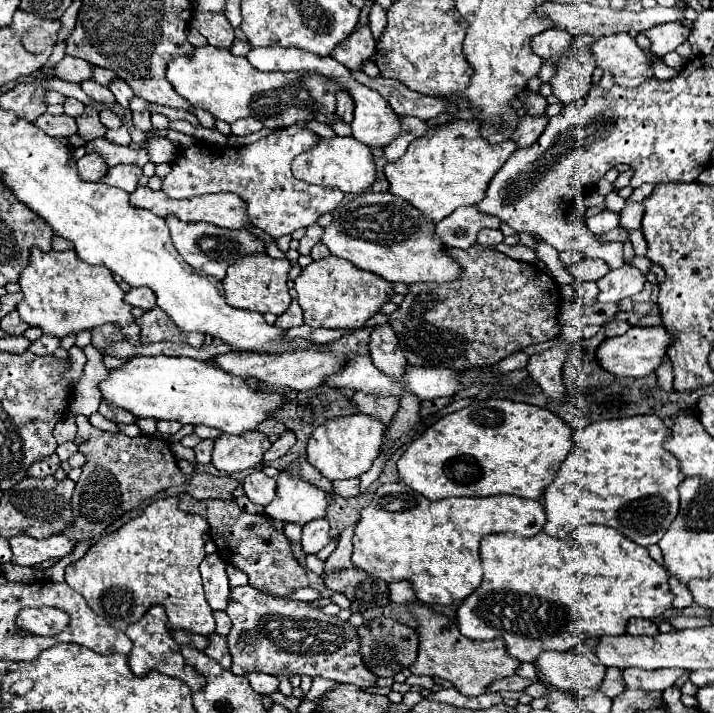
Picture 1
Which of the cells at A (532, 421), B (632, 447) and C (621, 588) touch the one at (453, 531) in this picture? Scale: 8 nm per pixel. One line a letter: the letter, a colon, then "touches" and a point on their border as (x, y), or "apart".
A: touches (467, 496)
B: touches (545, 514)
C: touches (480, 559)

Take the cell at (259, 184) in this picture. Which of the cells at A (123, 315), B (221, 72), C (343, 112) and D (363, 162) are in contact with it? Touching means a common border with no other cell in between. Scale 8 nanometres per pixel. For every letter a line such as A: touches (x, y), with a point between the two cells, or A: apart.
A: apart
B: touches (289, 126)
C: apart
D: touches (308, 181)

